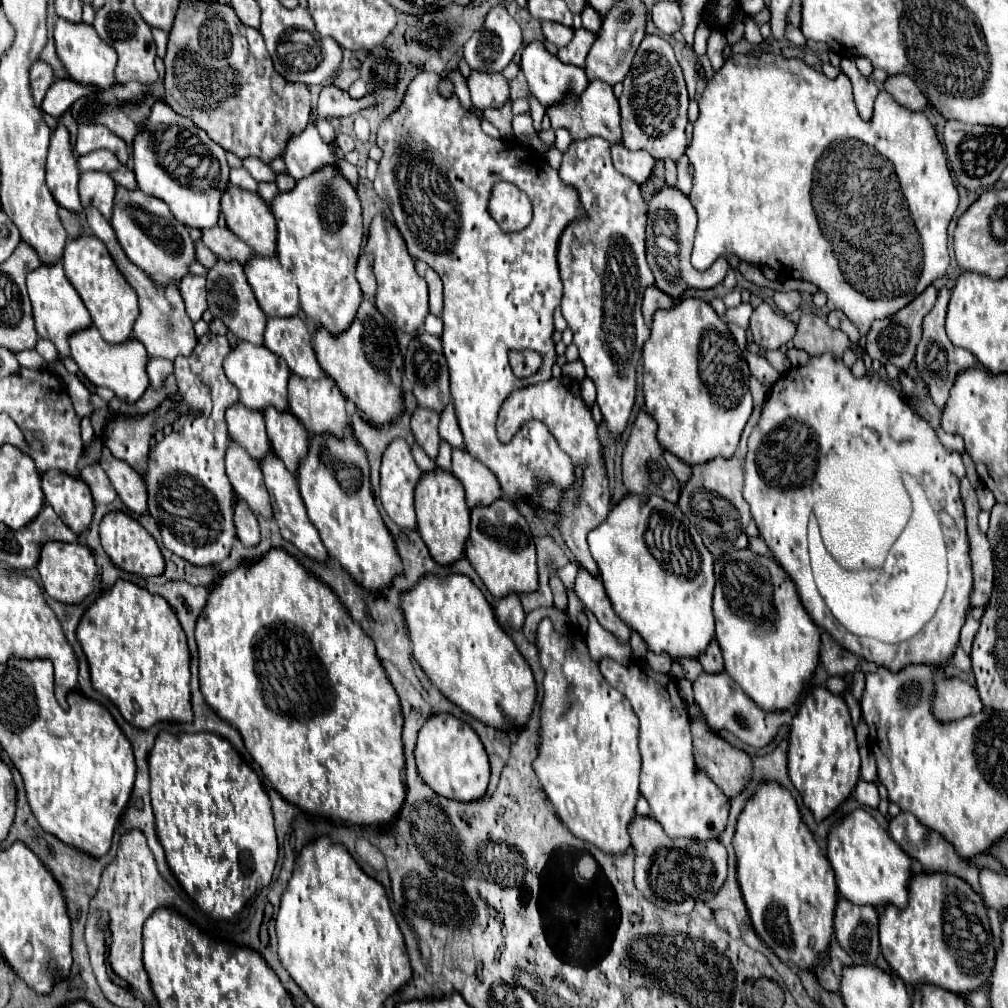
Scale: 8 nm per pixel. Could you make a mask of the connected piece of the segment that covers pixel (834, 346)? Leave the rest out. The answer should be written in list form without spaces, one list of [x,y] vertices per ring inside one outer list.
[[[802,314],[798,322],[798,332],[794,338],[796,348],[806,350],[810,356],[820,356],[822,352],[832,352],[836,358],[842,358],[848,348],[848,338],[842,332],[832,330],[826,320],[814,314]]]

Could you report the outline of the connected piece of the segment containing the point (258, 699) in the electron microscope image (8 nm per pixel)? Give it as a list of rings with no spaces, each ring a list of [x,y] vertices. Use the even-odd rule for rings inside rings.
[[[272,548],[256,560],[254,564],[248,566],[238,566],[232,572],[222,574],[222,578],[212,586],[206,608],[200,614],[196,622],[196,642],[198,642],[198,654],[200,654],[200,690],[204,694],[204,700],[208,706],[228,724],[232,724],[240,734],[242,740],[256,760],[260,764],[262,772],[274,788],[280,792],[280,796],[314,814],[322,816],[332,816],[336,822],[350,822],[358,826],[382,826],[394,822],[398,808],[404,802],[404,780],[402,780],[402,770],[404,770],[404,752],[402,752],[402,712],[400,712],[400,702],[394,692],[394,686],[390,684],[378,656],[374,654],[374,642],[364,634],[358,622],[352,620],[352,616],[346,612],[342,602],[338,600],[336,592],[314,578],[294,556],[284,552],[282,548]]]

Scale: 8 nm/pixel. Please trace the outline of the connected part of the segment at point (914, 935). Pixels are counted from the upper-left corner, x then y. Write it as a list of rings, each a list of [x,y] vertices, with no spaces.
[[[948,872],[912,874],[908,884],[908,906],[904,910],[888,904],[880,916],[880,948],[892,970],[910,986],[930,982],[954,994],[978,990],[990,980],[994,966],[994,938],[982,896],[960,876]]]

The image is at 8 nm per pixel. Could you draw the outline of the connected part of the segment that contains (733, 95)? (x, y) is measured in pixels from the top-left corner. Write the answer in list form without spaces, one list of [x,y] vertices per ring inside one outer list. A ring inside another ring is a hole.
[[[764,52],[760,56],[736,54],[732,58],[726,58],[724,66],[708,80],[698,106],[700,116],[694,122],[694,136],[686,150],[690,164],[694,166],[694,186],[690,192],[690,200],[698,212],[698,230],[692,252],[692,266],[696,270],[704,272],[720,256],[734,254],[754,266],[768,266],[786,280],[800,278],[812,282],[828,296],[828,308],[842,310],[856,324],[860,336],[866,336],[866,332],[870,332],[870,324],[874,320],[892,316],[894,312],[910,304],[914,296],[924,292],[928,284],[946,274],[950,266],[950,254],[946,248],[946,228],[958,208],[958,190],[948,168],[944,146],[938,140],[936,130],[924,112],[902,108],[886,92],[880,92],[872,120],[864,122],[858,116],[852,96],[852,84],[846,74],[840,72],[834,80],[830,80],[820,70],[806,66],[804,60],[784,58],[776,52]]]

